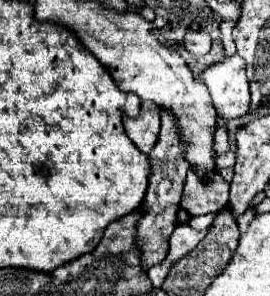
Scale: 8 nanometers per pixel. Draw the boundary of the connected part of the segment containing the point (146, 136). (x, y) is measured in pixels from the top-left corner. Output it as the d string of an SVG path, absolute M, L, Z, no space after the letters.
M142 102L140 114L136 118L124 116L124 128L126 128L130 140L138 146L138 150L142 150L144 154L150 154L150 150L158 142L160 108L152 102Z

